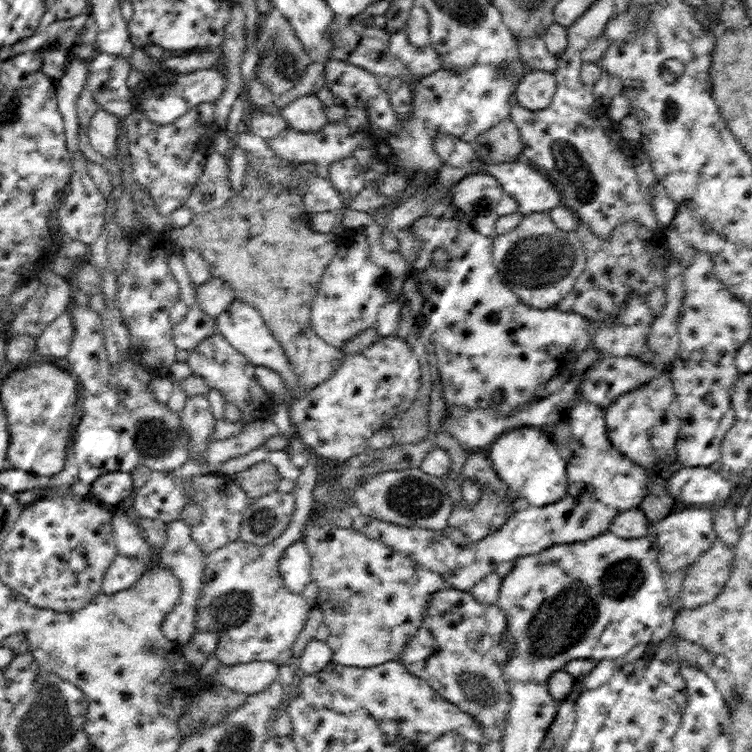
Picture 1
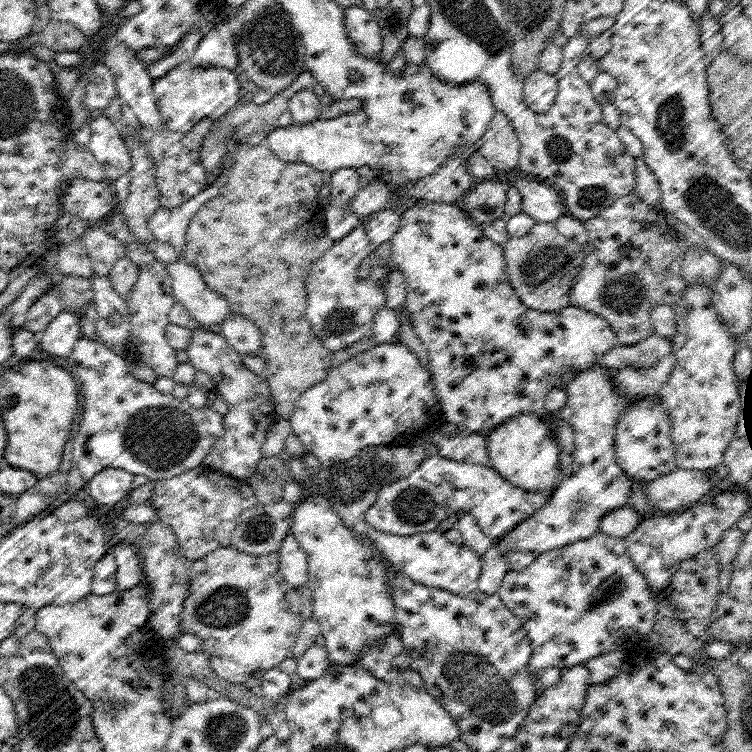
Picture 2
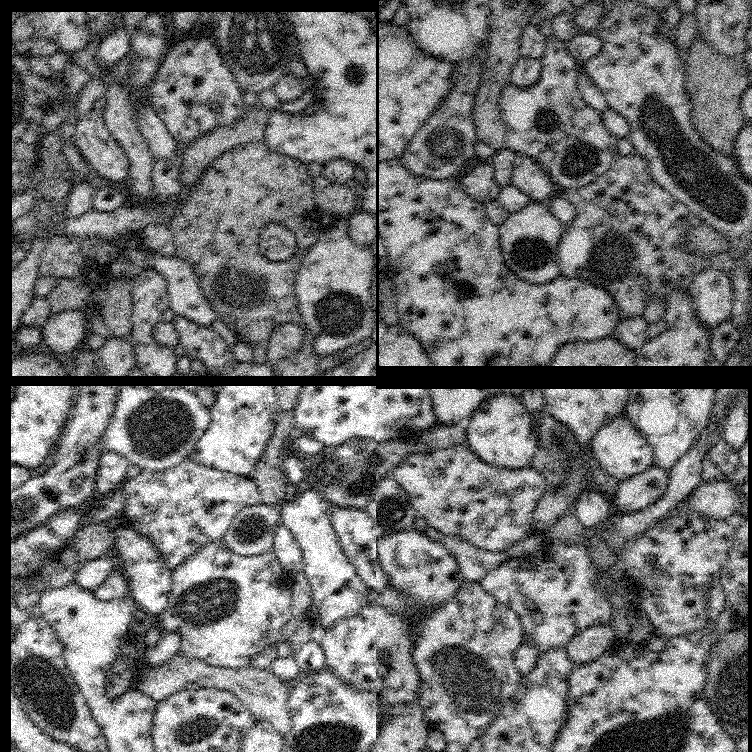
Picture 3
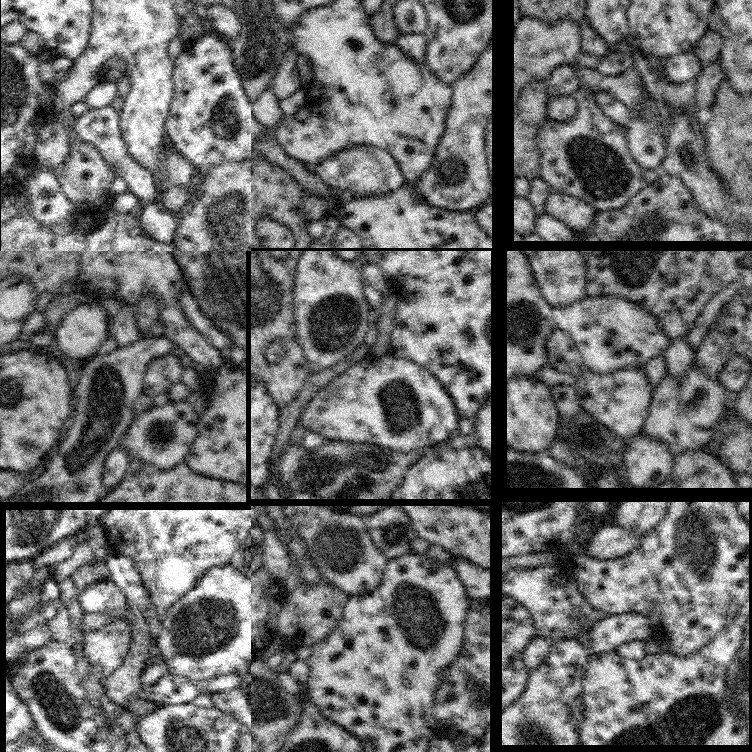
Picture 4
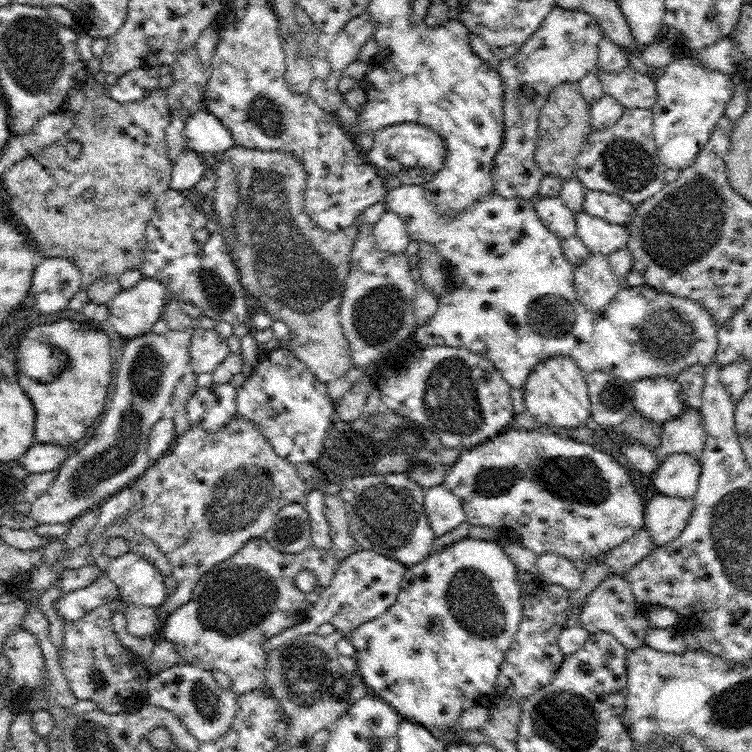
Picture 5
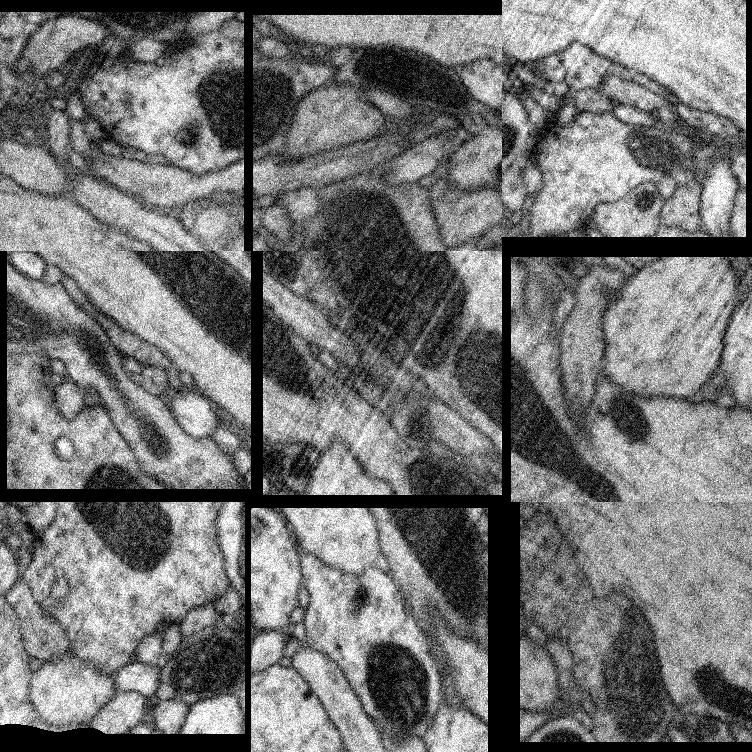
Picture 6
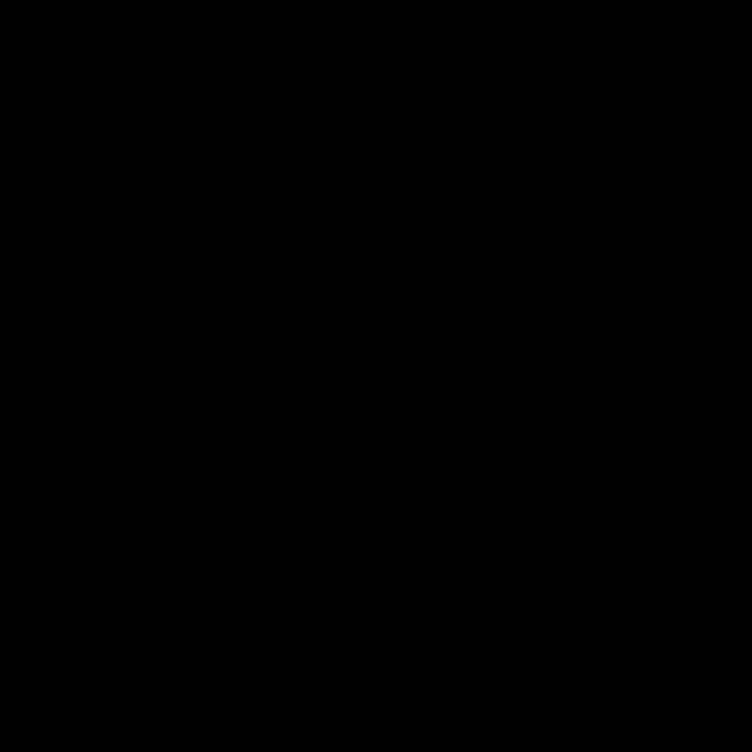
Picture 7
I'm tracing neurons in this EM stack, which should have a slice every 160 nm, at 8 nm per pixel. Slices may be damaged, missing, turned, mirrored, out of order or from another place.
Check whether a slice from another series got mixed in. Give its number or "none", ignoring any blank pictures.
6

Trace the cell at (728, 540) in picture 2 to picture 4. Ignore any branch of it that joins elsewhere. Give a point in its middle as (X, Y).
(659, 722)

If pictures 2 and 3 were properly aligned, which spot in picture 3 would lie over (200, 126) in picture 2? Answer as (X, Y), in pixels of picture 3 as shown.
(192, 121)

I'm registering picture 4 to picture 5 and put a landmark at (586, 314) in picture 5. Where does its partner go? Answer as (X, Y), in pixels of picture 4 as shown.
(551, 319)

